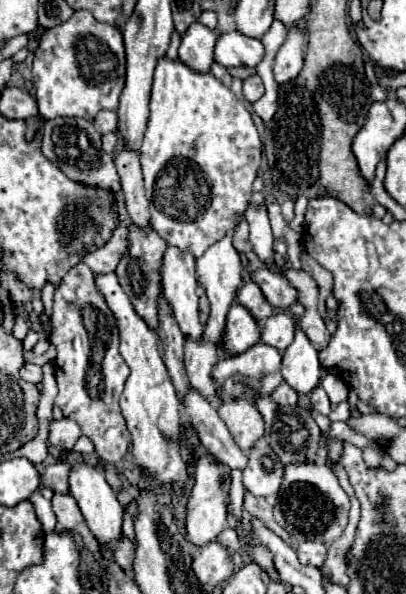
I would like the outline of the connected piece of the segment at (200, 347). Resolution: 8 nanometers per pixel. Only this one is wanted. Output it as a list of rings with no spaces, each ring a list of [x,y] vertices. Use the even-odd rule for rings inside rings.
[[[186,336],[186,342],[184,342],[186,374],[190,378],[190,384],[200,394],[204,394],[204,398],[218,396],[218,386],[210,376],[216,362],[218,362],[218,350],[216,346],[212,346],[212,342],[208,342],[204,336],[198,340]]]

